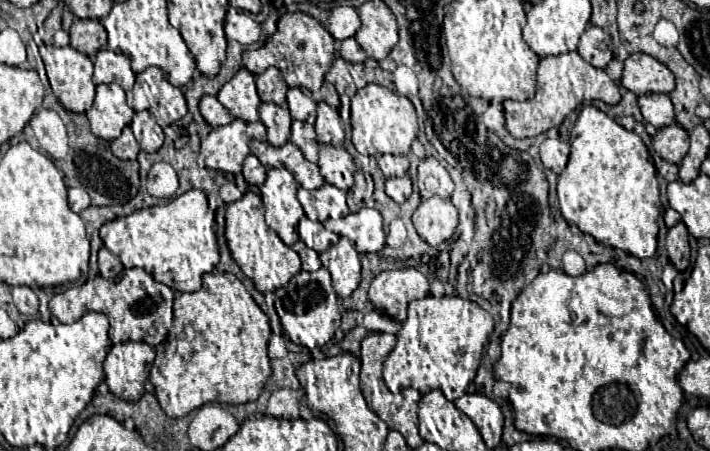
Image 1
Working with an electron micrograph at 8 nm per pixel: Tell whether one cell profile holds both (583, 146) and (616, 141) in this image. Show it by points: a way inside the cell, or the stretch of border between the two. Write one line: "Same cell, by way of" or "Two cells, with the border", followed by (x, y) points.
Same cell, by way of (602, 139)

